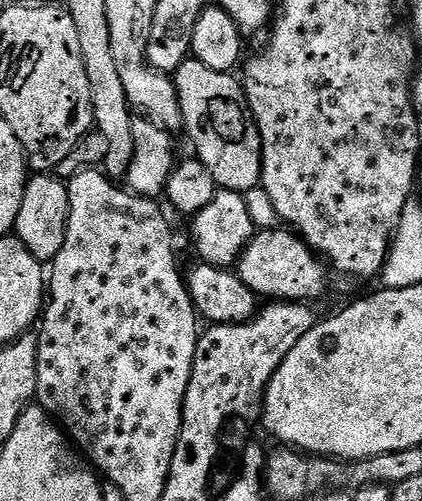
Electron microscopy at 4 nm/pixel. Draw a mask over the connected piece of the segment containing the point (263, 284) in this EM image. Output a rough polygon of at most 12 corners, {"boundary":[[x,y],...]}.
{"boundary":[[285,226],[260,229],[235,271],[258,297],[314,302],[326,261]]}

